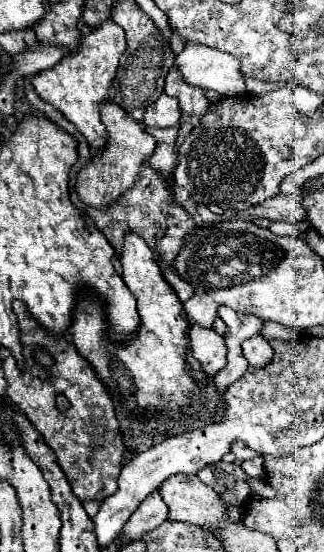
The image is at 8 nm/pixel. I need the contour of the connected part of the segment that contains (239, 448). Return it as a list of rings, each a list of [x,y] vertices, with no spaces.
[[[236,441],[236,443],[232,445],[232,453],[234,453],[238,459],[242,459],[242,461],[246,461],[246,459],[254,459],[254,457],[260,455],[260,453],[254,453],[250,447],[246,447],[246,445],[240,443],[240,441]]]

